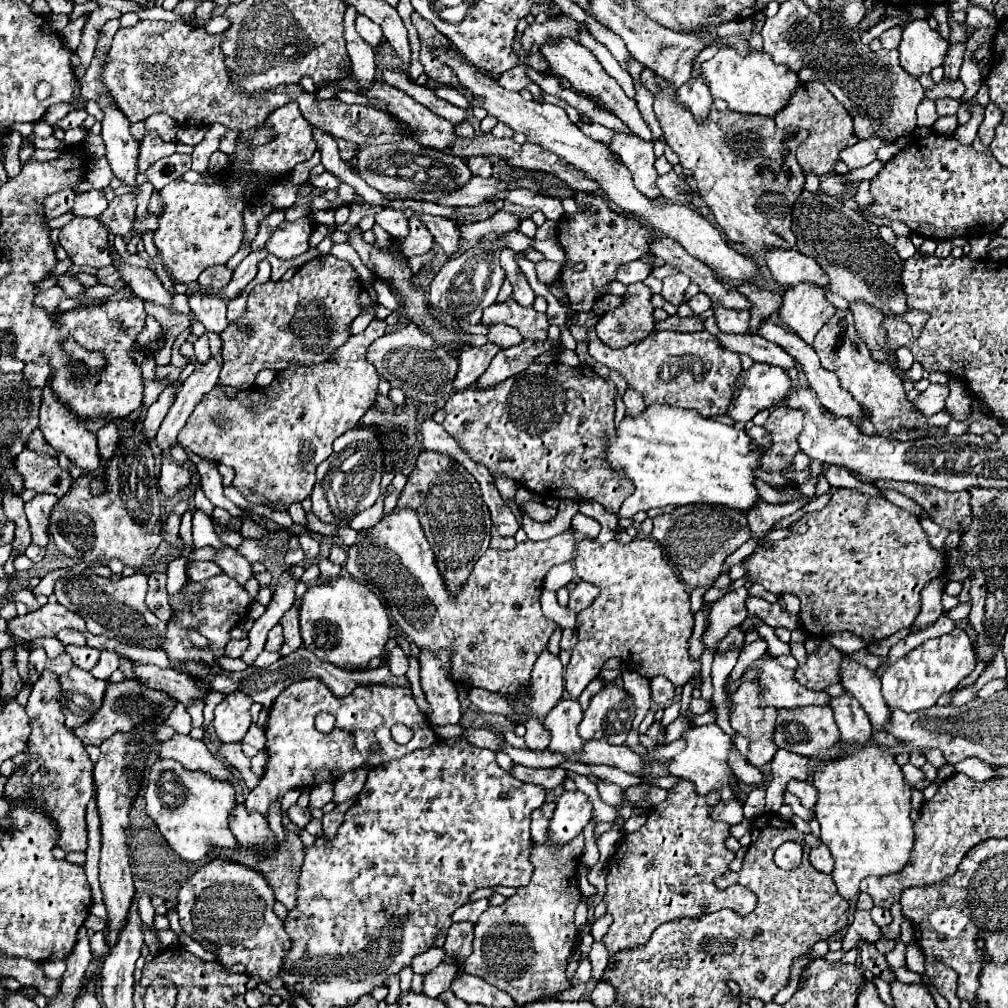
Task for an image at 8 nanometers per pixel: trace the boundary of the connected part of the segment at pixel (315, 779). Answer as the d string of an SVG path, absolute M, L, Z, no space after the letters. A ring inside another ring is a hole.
M299 680L277 696L269 714L271 716L265 728L269 764L265 776L245 800L245 808L249 808L249 812L259 812L265 818L269 816L271 804L279 802L291 788L313 788L325 782L335 784L347 772L355 772L363 764L367 764L367 770L371 770L377 764L397 760L417 748L427 748L437 740L429 728L427 716L415 704L411 690L399 686L357 686L349 696L337 698L321 680ZM319 712L329 712L335 716L335 728L329 734L315 728L315 718ZM397 722L415 732L413 740L405 746L399 746L389 734L389 728ZM375 742L381 744L381 754L371 754L371 744Z

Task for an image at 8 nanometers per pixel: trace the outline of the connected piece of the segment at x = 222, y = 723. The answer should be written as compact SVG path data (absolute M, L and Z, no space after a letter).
M239 690L239 692L227 694L225 700L215 708L213 728L221 742L243 740L243 736L251 726L251 716L249 716L251 704L253 704L251 696Z

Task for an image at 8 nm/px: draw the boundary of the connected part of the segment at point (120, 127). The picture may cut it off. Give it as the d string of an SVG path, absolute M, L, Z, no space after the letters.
M111 92L99 94L99 108L103 110L103 140L107 144L107 162L113 168L113 174L121 178L125 184L135 186L135 174L137 174L137 156L139 156L139 142L131 136L131 122L129 118L117 108L117 102L113 100Z

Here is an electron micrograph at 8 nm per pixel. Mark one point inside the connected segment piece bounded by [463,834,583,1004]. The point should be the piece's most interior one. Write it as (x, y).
(521, 947)

